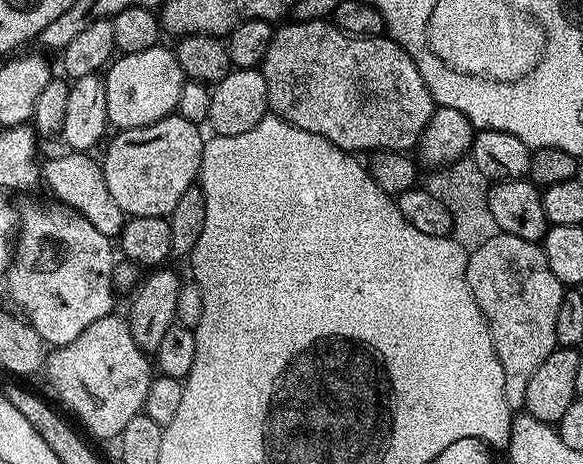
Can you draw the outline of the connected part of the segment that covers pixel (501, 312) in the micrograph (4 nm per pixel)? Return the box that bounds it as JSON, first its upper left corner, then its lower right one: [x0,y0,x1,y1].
[467,233,566,412]

